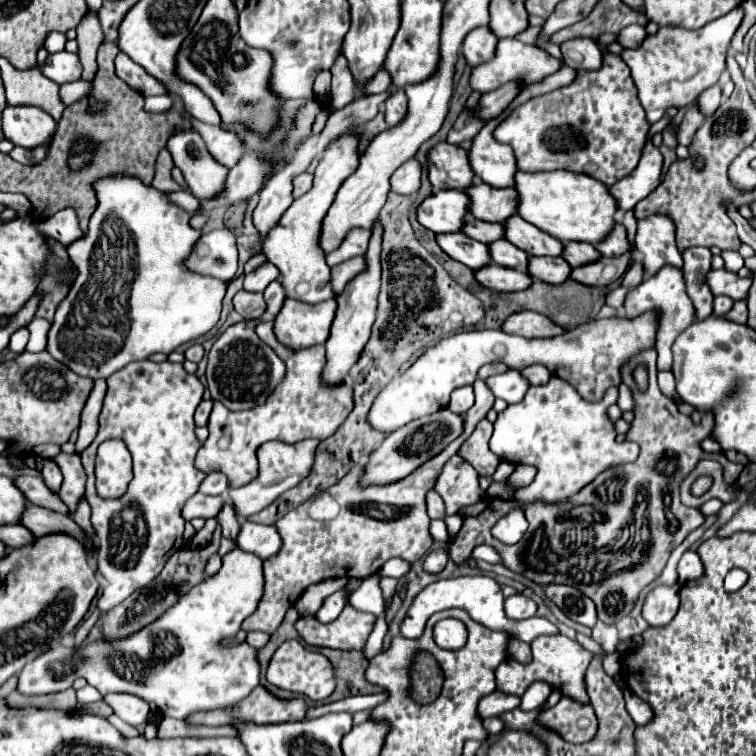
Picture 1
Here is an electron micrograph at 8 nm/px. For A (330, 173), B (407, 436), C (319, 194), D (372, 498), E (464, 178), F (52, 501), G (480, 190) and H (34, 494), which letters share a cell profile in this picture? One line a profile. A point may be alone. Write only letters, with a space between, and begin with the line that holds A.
A C
B
D
E
F H
G

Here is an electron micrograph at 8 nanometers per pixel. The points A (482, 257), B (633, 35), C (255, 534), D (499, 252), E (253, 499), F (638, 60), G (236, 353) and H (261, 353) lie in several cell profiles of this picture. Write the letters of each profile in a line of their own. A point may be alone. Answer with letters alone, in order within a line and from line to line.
A
B
C
D
E
F
G H

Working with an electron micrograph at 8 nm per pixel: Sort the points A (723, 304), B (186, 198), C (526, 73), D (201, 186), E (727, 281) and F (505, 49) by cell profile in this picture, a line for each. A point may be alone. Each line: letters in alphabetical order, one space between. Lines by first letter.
A
B
C F
D
E

